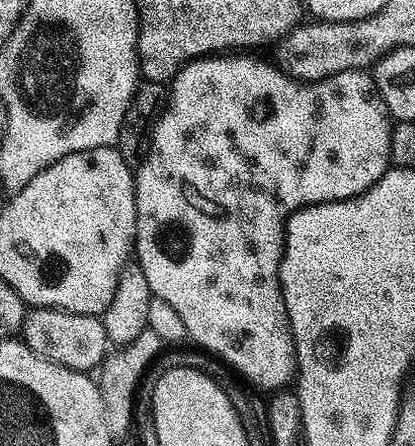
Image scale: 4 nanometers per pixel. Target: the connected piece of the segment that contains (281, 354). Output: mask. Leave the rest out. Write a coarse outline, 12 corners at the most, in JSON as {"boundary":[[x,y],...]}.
{"boundary":[[207,55],[134,173],[187,338],[295,380],[297,209],[391,168],[369,72]]}

